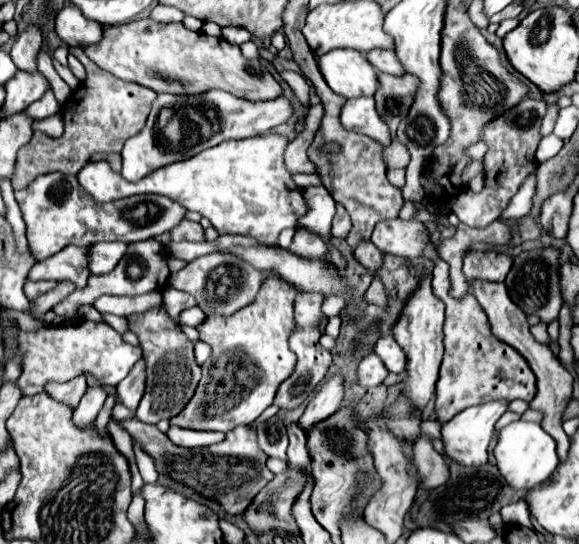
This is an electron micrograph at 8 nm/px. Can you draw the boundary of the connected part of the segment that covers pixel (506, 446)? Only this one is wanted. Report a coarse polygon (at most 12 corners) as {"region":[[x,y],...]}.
{"region":[[541,424],[499,430],[497,468],[513,490],[531,490],[557,468]]}

